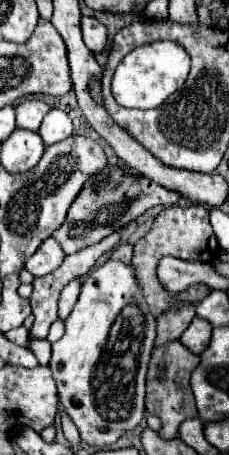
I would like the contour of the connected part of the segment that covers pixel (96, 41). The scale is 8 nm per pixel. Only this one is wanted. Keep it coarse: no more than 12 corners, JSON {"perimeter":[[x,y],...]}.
{"perimeter":[[81,16],[83,42],[91,52],[107,44],[107,28]]}

